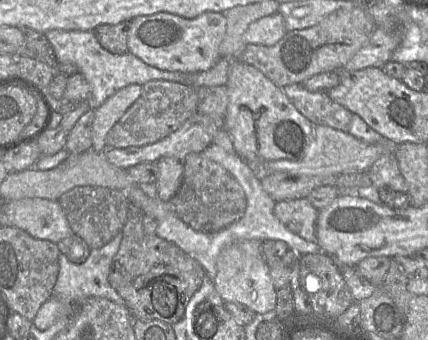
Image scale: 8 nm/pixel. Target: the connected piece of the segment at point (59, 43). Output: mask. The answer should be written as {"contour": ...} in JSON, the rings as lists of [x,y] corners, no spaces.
{"contour":[[[60,30],[46,31],[46,38],[51,43],[56,60],[59,65],[73,65],[76,72],[81,74],[91,87],[90,96],[87,99],[90,109],[96,110],[110,96],[118,90],[131,85],[143,86],[153,80],[165,80],[188,84],[189,73],[166,71],[147,65],[133,54],[112,54],[104,49],[98,42],[93,31]]]}

